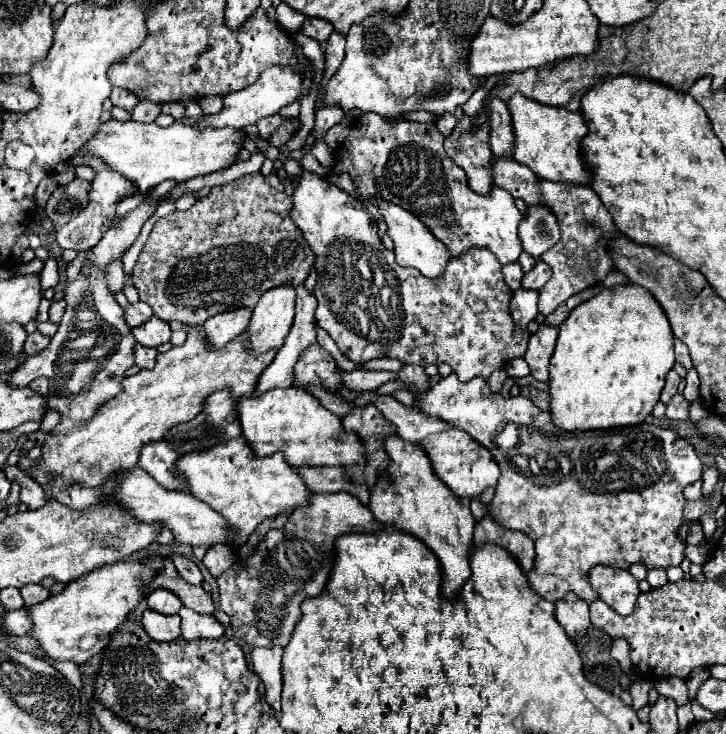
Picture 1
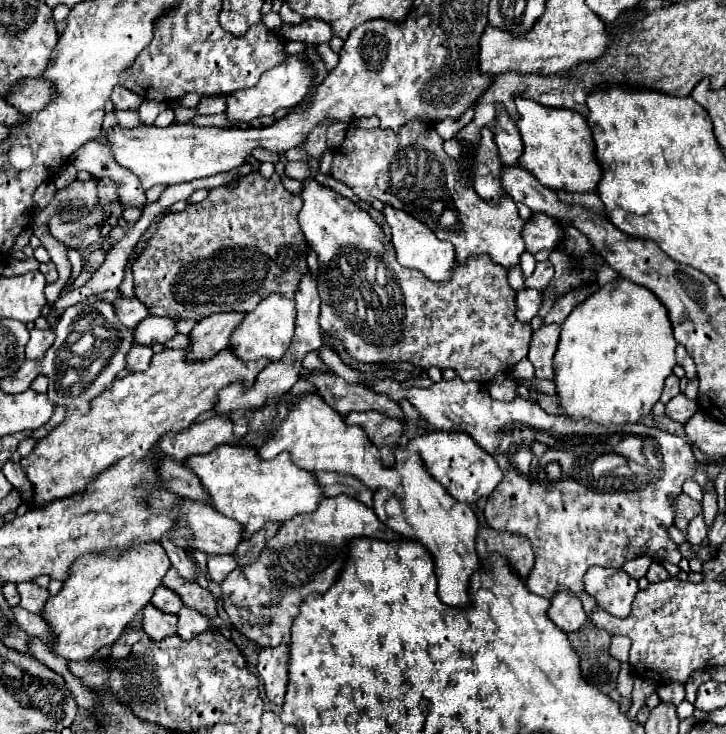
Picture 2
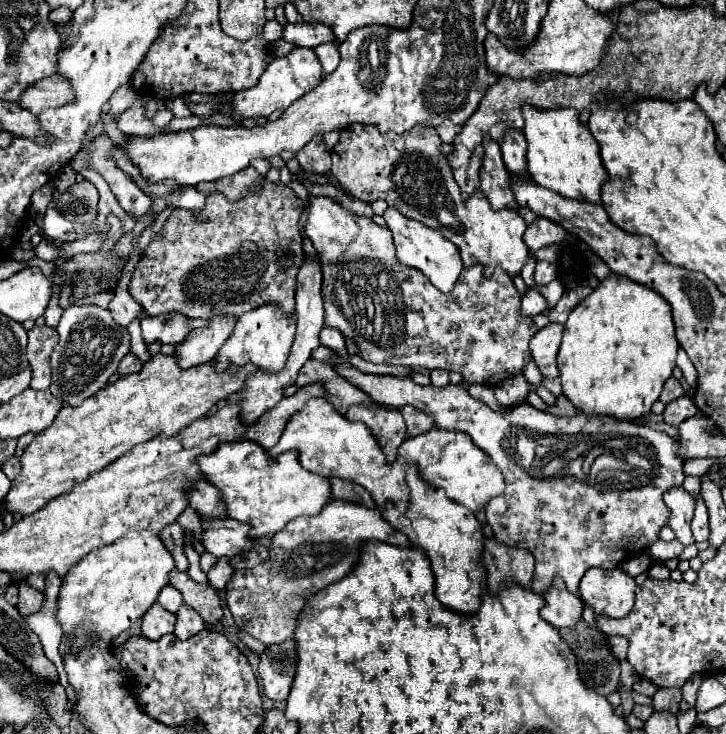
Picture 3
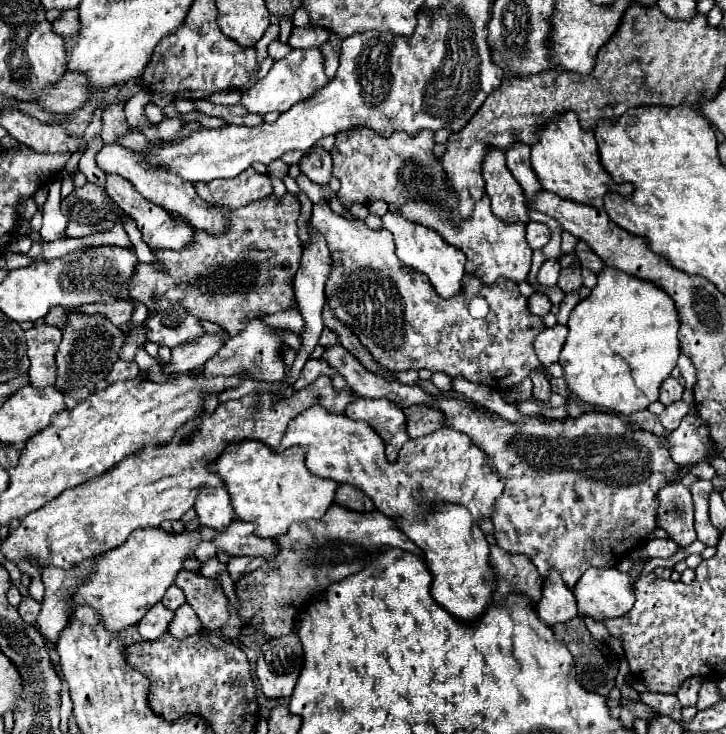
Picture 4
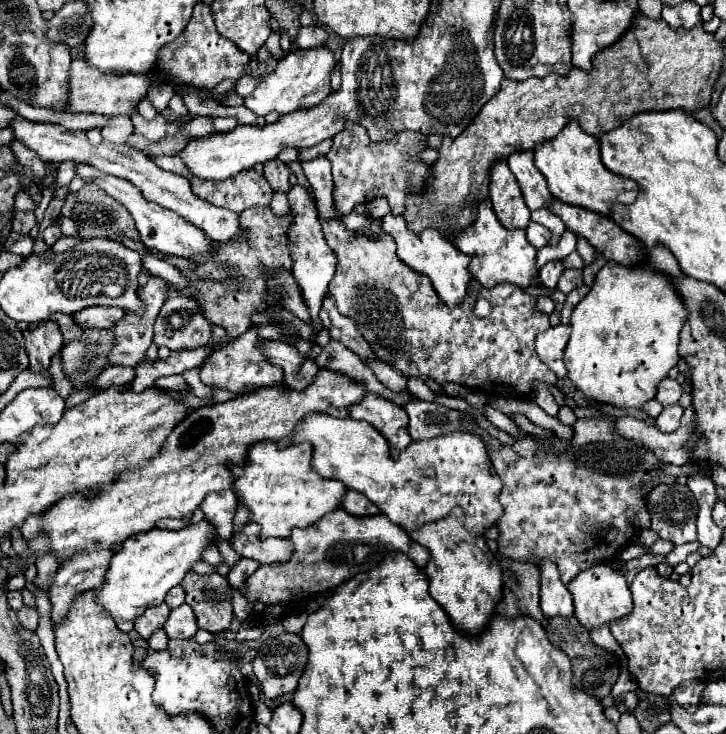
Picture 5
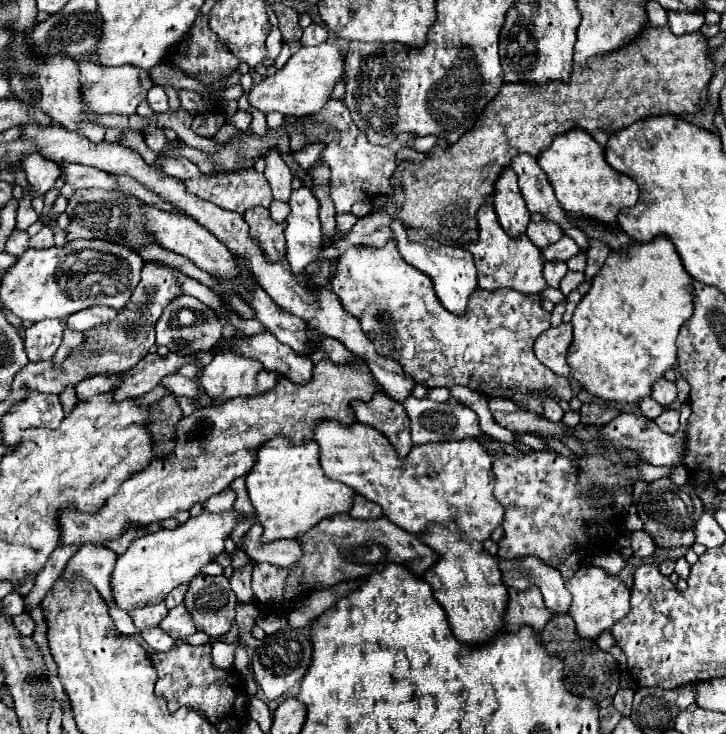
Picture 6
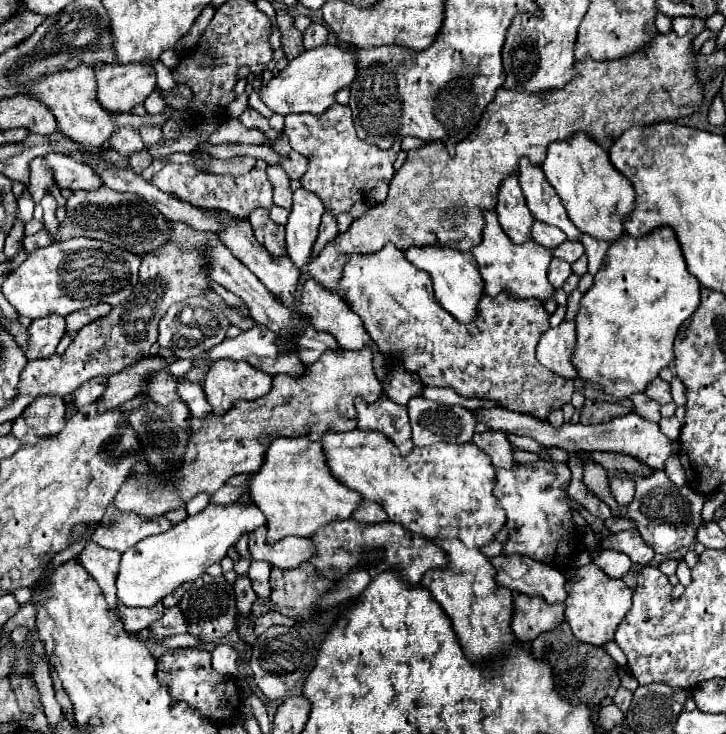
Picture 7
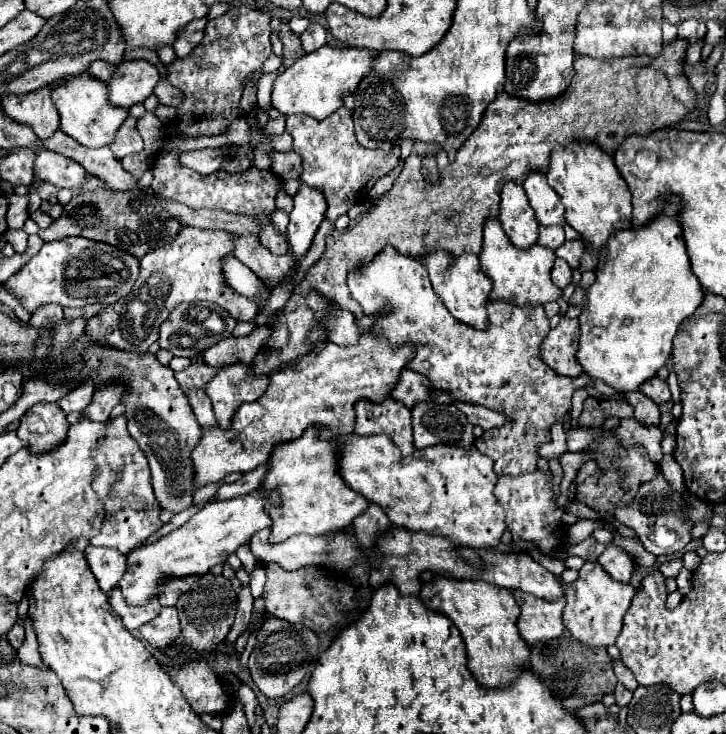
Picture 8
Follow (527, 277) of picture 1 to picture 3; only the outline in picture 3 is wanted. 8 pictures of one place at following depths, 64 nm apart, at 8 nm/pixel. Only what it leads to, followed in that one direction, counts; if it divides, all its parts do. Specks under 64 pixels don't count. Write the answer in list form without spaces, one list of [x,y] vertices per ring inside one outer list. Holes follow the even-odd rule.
[[[538,262],[536,264],[536,270],[534,270],[536,284],[550,284],[556,278],[558,278],[558,264],[552,264],[552,262]]]

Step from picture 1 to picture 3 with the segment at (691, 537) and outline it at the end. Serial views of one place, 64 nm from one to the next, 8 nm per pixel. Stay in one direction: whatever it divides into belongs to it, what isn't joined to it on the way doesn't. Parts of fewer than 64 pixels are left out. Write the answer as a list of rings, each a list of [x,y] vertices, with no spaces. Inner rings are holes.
[[[700,492],[694,496],[694,500],[696,500],[696,510],[694,510],[694,520],[692,520],[692,532],[694,532],[696,542],[708,542],[708,536],[710,536],[708,510]]]

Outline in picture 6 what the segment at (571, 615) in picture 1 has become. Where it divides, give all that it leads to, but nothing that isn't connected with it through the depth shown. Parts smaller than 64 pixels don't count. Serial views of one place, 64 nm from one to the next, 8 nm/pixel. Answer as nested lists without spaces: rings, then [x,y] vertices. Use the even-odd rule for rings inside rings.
[[[524,556],[516,560],[502,560],[500,572],[504,576],[504,584],[516,590],[526,590],[530,586],[540,588],[544,602],[552,612],[566,614],[570,604],[570,594],[564,588],[564,580],[560,572],[534,556]]]

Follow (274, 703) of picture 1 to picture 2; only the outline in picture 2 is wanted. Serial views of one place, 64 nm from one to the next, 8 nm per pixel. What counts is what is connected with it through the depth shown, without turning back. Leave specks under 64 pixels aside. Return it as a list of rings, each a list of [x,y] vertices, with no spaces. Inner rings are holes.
[[[280,644],[274,648],[262,648],[258,654],[258,674],[264,682],[266,696],[272,704],[282,706],[286,684],[288,684],[288,660],[290,660],[290,646]]]

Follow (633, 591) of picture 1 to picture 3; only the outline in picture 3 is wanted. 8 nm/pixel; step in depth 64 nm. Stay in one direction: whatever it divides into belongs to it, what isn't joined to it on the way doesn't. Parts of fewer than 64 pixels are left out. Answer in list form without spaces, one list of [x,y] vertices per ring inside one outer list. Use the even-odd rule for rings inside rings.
[[[588,568],[588,572],[580,580],[578,596],[582,604],[590,606],[598,616],[624,618],[634,606],[634,590],[634,578],[620,568]]]

